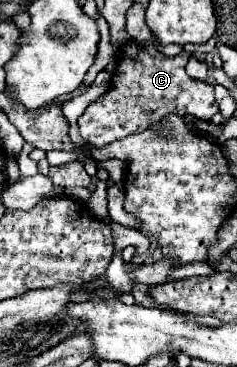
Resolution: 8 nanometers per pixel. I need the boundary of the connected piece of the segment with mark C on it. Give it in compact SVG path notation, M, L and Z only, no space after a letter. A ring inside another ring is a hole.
M133 40L123 44L119 50L121 52L117 54L117 70L115 78L111 80L111 88L95 102L91 102L77 120L79 134L87 144L97 148L107 146L113 140L125 138L147 128L151 122L171 112L181 116L191 114L201 120L211 120L219 112L213 86L209 82L187 78L187 52L181 52L171 58L151 44L137 44ZM145 112L151 112L151 116L147 116Z

